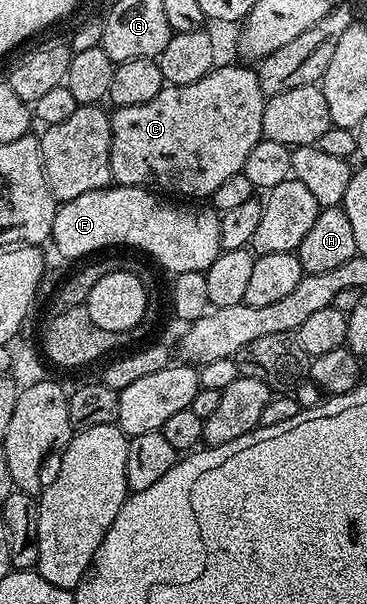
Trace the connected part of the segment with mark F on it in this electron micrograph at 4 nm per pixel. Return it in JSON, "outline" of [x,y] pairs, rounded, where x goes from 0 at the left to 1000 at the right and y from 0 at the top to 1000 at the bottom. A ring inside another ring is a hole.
{"outline":[[[297,306],[223,320],[223,326],[202,326],[155,341],[136,402],[153,407],[158,421],[218,430],[240,425],[226,422],[248,416],[341,402],[395,416],[406,430],[425,429],[428,444],[450,442],[471,457],[561,450],[602,419],[599,358],[567,339],[488,343],[480,336],[488,334],[460,333],[398,310]]]}

